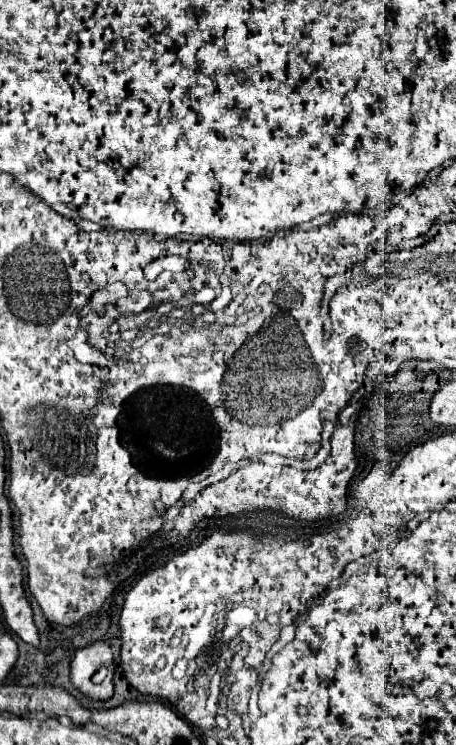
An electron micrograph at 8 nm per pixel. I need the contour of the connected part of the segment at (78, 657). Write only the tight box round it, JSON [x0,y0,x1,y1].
[71,642,113,700]

